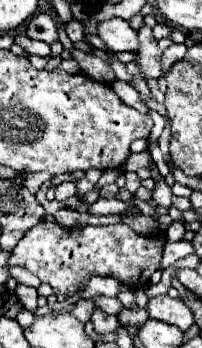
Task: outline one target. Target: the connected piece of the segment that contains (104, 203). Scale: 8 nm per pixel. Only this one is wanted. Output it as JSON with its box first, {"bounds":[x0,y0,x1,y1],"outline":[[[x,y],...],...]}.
{"bounds":[89,196,138,215],"outline":[[[135,196],[126,202],[111,198],[104,199],[99,197],[98,200],[90,206],[89,213],[94,215],[109,215],[109,214],[118,214],[120,211],[124,211],[126,209],[138,209],[133,205],[133,200]]]}

